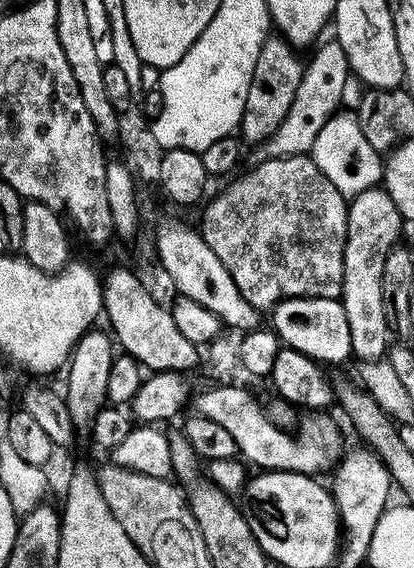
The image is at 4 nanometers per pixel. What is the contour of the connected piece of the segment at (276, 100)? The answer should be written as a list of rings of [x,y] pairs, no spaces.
[[[270,34],[262,42],[258,63],[254,66],[254,78],[250,78],[250,90],[246,94],[246,106],[240,119],[239,135],[259,146],[268,140],[282,126],[282,120],[290,111],[294,94],[298,94],[298,82],[302,82],[305,61],[300,60],[297,49],[288,39],[279,34]]]

